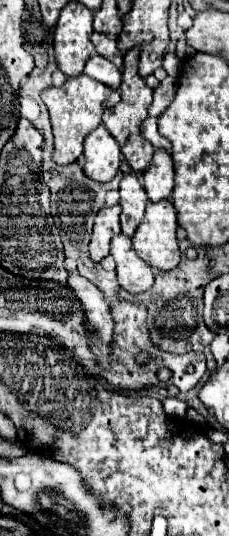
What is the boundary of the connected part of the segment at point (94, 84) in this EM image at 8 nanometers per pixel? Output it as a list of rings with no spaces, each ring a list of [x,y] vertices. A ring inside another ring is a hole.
[[[74,76],[68,78],[60,88],[50,86],[42,92],[42,102],[46,104],[50,112],[52,132],[54,132],[54,162],[56,164],[72,164],[82,154],[82,142],[88,132],[92,132],[102,118],[104,108],[118,104],[120,92],[108,88],[106,84],[100,84],[98,80],[92,80],[90,76]]]

